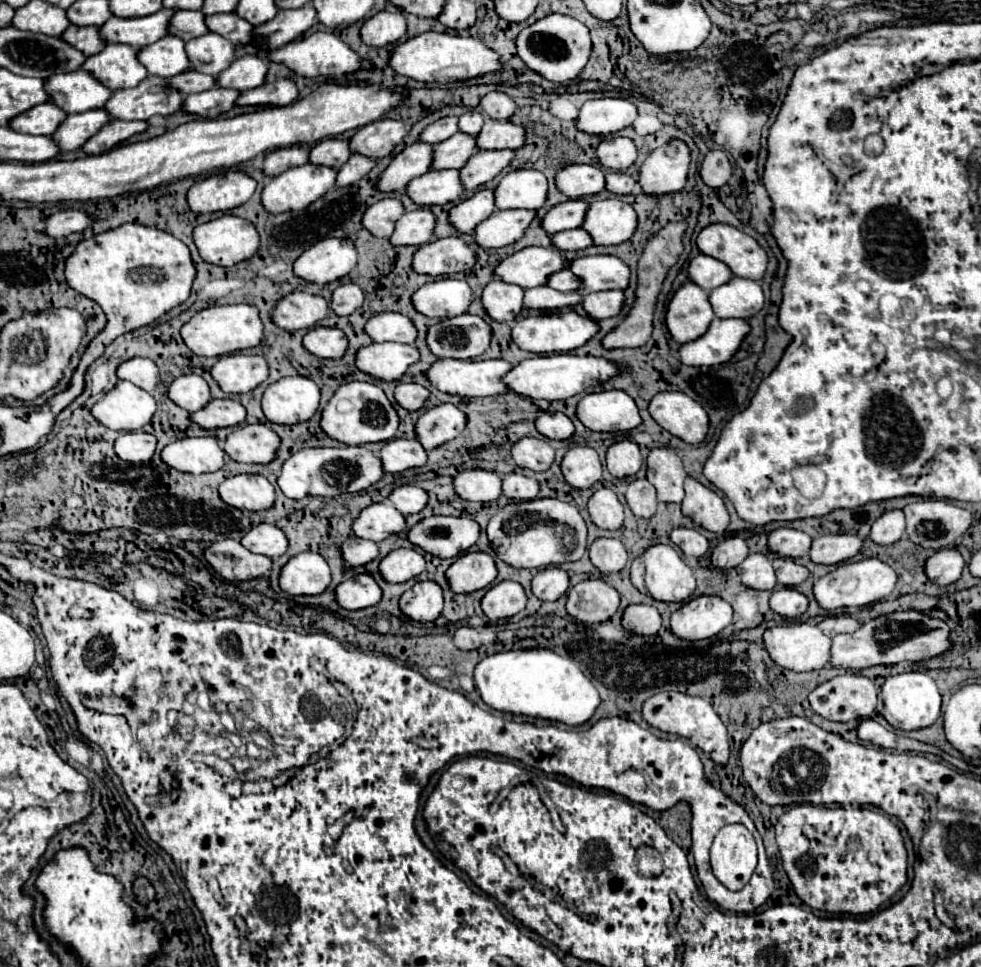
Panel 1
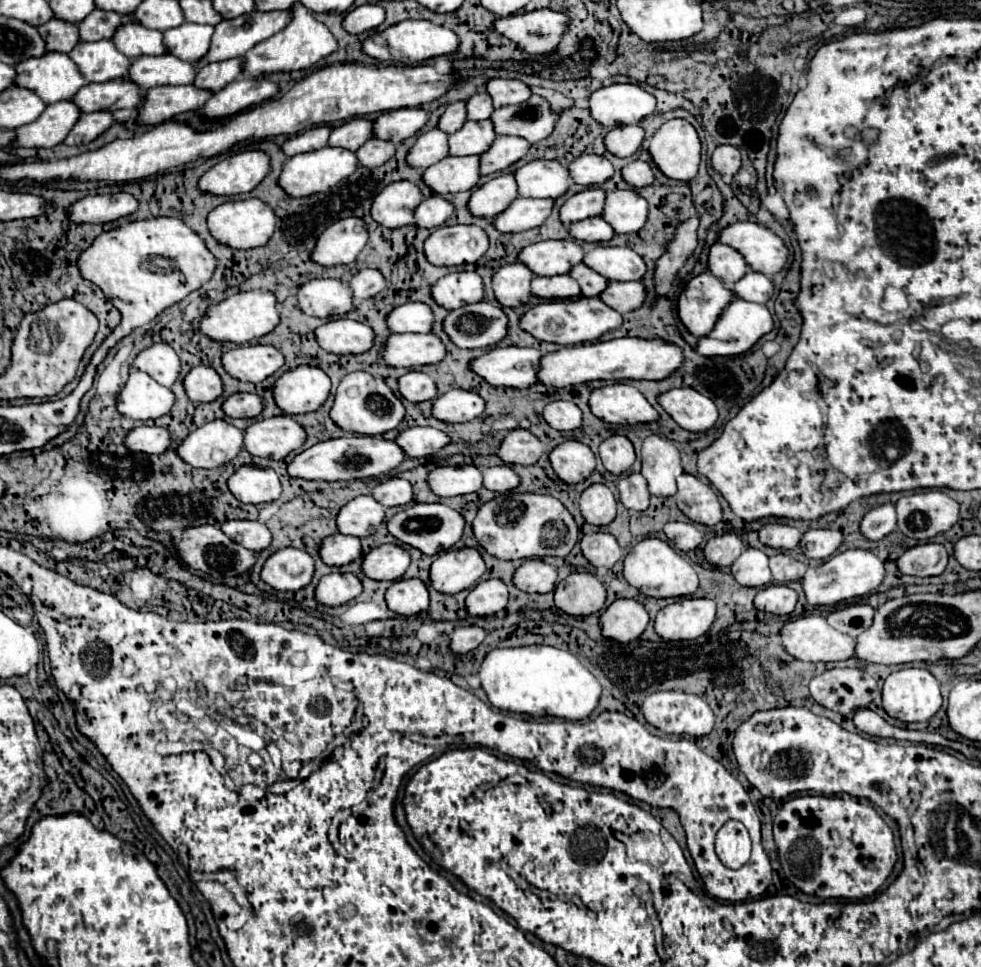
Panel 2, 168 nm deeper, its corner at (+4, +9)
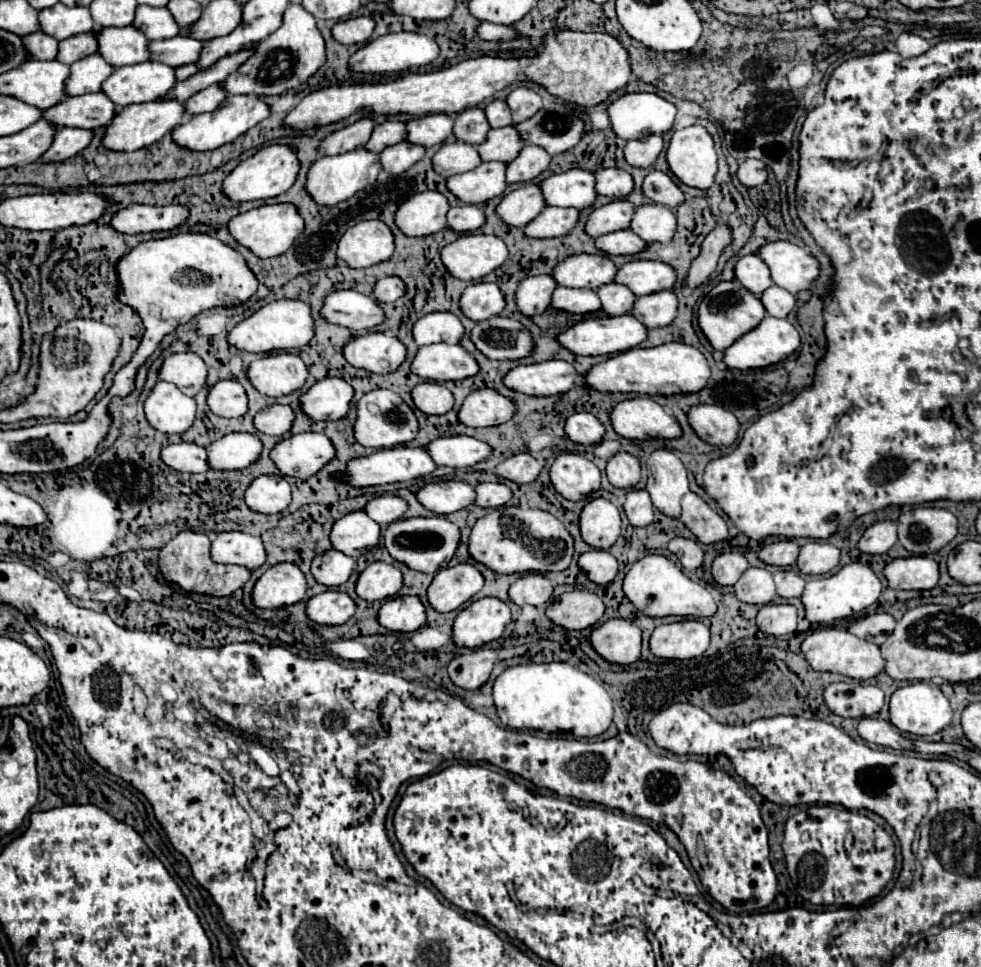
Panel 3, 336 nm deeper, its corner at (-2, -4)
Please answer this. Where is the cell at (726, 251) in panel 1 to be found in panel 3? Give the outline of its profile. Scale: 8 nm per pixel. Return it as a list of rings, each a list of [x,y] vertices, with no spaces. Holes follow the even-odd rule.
[[[775,241],[759,249],[759,257],[769,265],[775,285],[799,293],[811,289],[819,277],[819,261],[807,249],[789,243]]]

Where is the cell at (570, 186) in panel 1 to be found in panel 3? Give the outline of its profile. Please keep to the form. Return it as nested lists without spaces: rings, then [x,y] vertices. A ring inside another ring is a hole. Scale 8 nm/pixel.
[[[599,169],[597,175],[597,193],[609,197],[627,197],[633,191],[633,177],[621,169]]]

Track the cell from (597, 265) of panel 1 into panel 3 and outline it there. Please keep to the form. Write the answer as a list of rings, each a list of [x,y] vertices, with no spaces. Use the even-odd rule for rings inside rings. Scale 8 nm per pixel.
[[[631,261],[619,267],[617,283],[627,285],[635,295],[651,295],[657,291],[673,289],[677,273],[663,261]]]

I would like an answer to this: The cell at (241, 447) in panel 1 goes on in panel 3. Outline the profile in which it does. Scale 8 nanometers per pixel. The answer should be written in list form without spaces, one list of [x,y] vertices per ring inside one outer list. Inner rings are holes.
[[[299,433],[283,439],[271,451],[271,459],[283,475],[309,479],[335,457],[335,447],[325,433]]]

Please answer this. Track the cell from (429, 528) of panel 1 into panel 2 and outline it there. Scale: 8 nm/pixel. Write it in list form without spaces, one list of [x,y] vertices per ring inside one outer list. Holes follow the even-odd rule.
[[[415,504],[413,508],[401,510],[387,520],[387,530],[401,542],[419,548],[425,556],[435,556],[443,550],[449,550],[463,536],[465,518],[445,504]]]

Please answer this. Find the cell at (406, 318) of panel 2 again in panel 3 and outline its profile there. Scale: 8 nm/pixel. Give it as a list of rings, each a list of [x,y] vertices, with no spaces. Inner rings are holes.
[[[429,313],[421,317],[413,327],[413,339],[417,345],[431,343],[459,343],[465,335],[465,327],[453,313]]]

